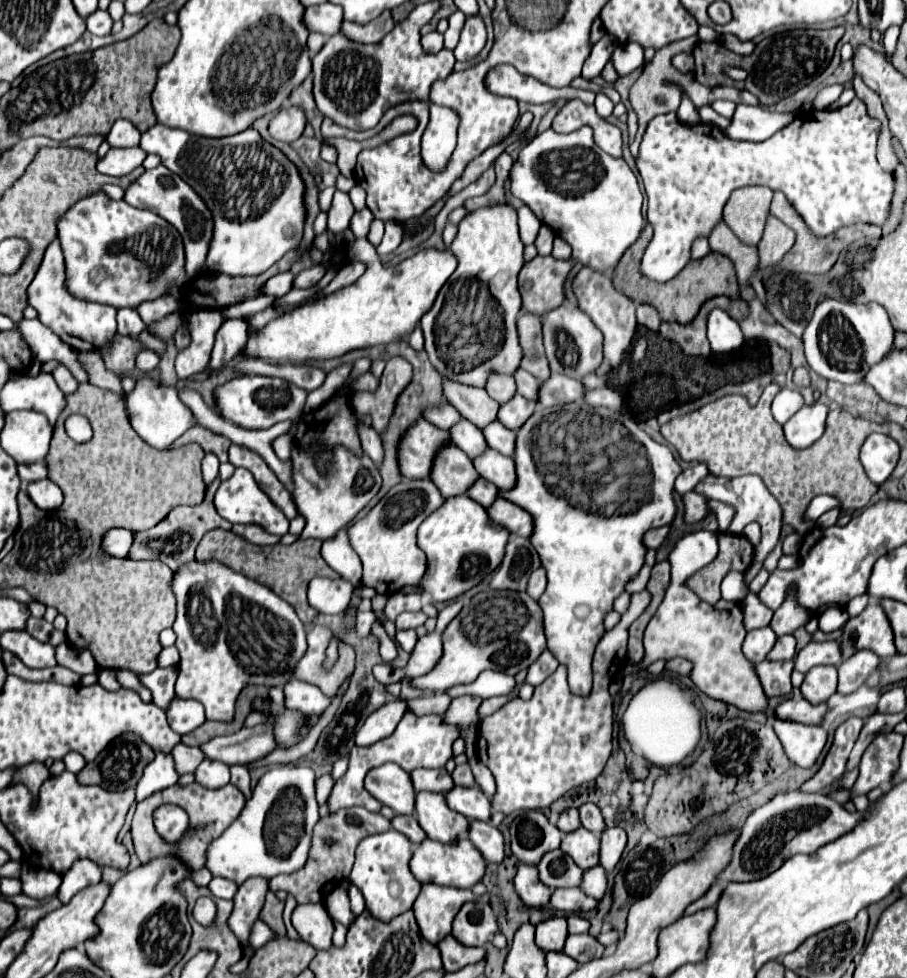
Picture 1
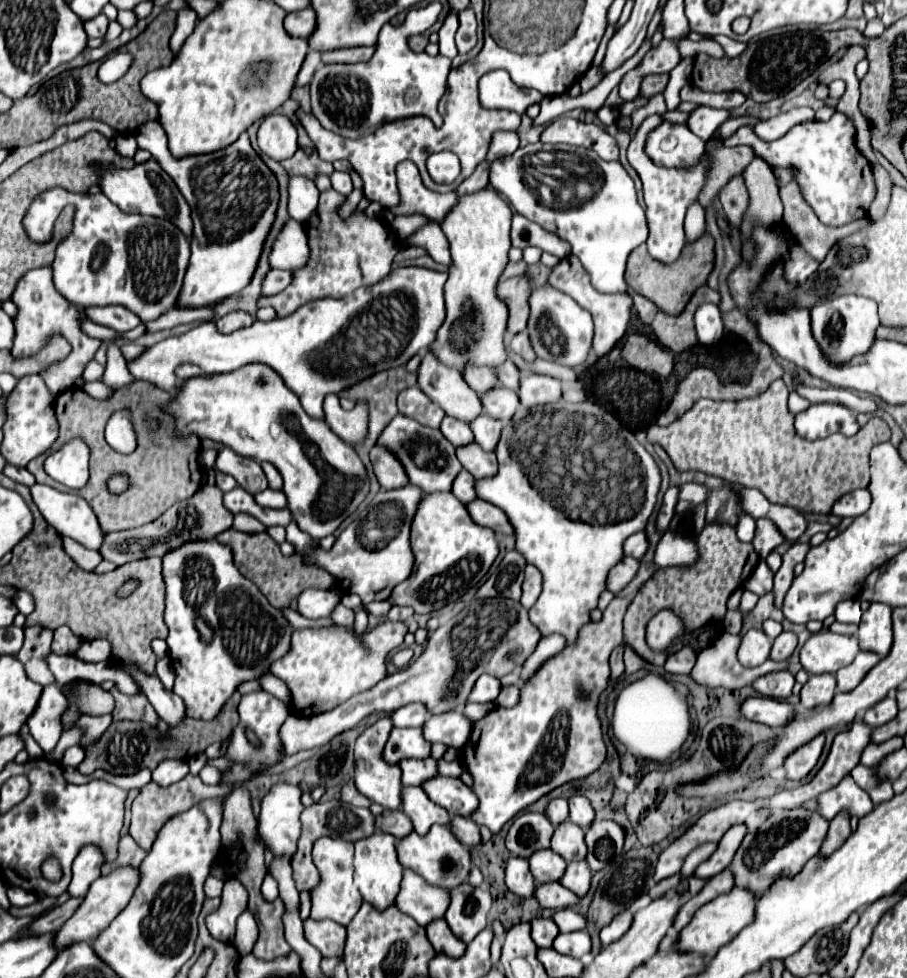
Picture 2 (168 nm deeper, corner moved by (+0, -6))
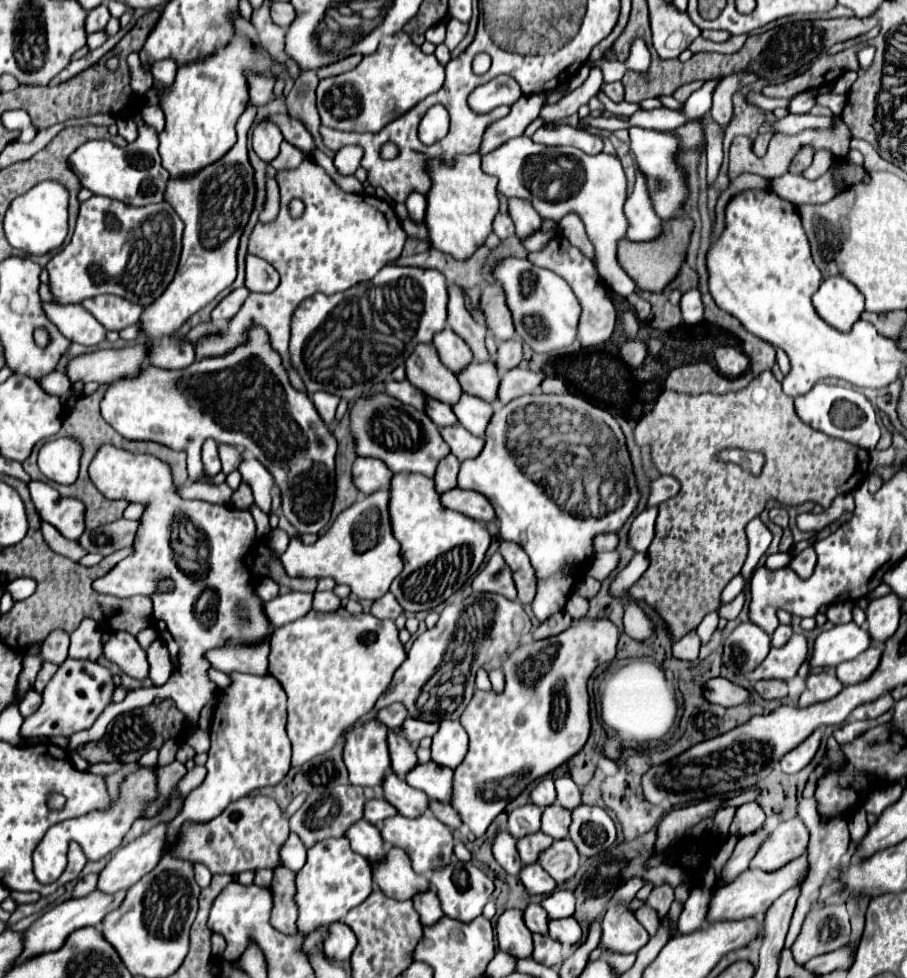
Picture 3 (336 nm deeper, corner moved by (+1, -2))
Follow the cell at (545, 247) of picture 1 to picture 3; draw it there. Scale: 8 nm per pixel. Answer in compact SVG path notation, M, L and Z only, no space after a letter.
M509 199L509 215L515 221L517 227L517 237L523 241L525 237L537 233L541 229L541 219L537 215L537 211L533 211L531 205L527 205L525 201L519 199Z

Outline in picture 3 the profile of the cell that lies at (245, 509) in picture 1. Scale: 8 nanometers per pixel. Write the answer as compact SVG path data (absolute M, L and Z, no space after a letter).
M245 453L245 461L241 463L239 471L241 471L243 479L251 485L253 497L255 497L255 503L259 505L259 509L269 515L269 511L271 511L271 489L273 489L273 477L269 475L269 471L261 463L257 463L257 459L253 459L247 453Z

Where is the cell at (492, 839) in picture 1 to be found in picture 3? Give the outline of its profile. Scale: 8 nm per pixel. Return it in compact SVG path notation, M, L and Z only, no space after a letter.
M431 801L429 803L429 809L431 809L431 813L441 821L441 823L445 823L447 827L451 827L451 829L459 829L463 823L461 823L461 817L457 815L457 811L449 805L449 803L439 803L439 801Z

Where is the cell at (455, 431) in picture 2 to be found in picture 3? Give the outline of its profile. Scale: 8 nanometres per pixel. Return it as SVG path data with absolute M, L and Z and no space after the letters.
M429 397L429 403L427 403L427 411L429 419L437 425L437 427L451 427L451 425L457 425L457 417L453 415L453 409L441 401L435 401Z

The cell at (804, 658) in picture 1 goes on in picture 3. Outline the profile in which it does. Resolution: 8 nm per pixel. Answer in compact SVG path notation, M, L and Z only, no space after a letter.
M855 623L835 625L823 631L815 643L809 659L811 667L837 667L843 661L851 661L871 645L871 637L865 627Z

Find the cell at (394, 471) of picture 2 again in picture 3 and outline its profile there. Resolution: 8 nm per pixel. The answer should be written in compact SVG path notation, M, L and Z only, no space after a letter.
M359 457L353 463L353 481L365 495L389 487L389 479L393 479L393 473L385 467L385 463L381 463L381 459Z

